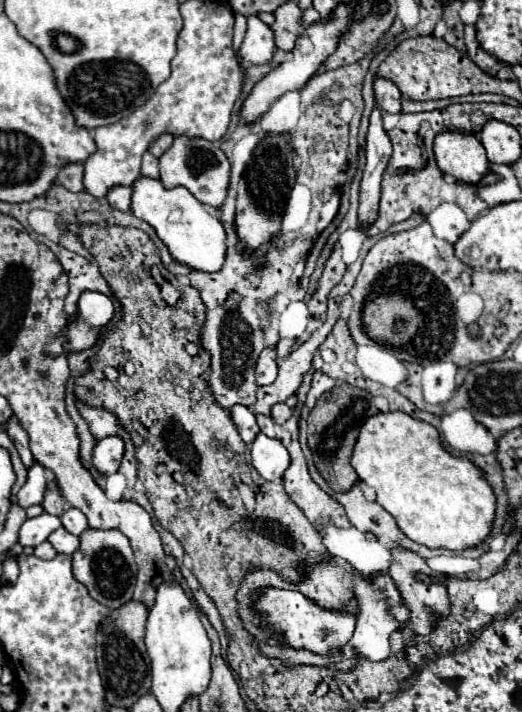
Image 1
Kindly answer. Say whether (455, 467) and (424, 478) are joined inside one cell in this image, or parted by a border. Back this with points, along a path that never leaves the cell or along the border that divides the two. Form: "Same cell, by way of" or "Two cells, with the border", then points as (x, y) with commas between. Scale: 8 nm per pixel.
Same cell, by way of (439, 474)

